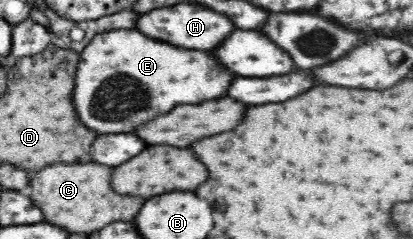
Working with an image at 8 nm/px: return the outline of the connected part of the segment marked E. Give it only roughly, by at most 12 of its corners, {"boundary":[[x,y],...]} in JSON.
{"boundary":[[133,28],[80,53],[75,109],[131,133],[177,105],[225,97],[215,55]]}

